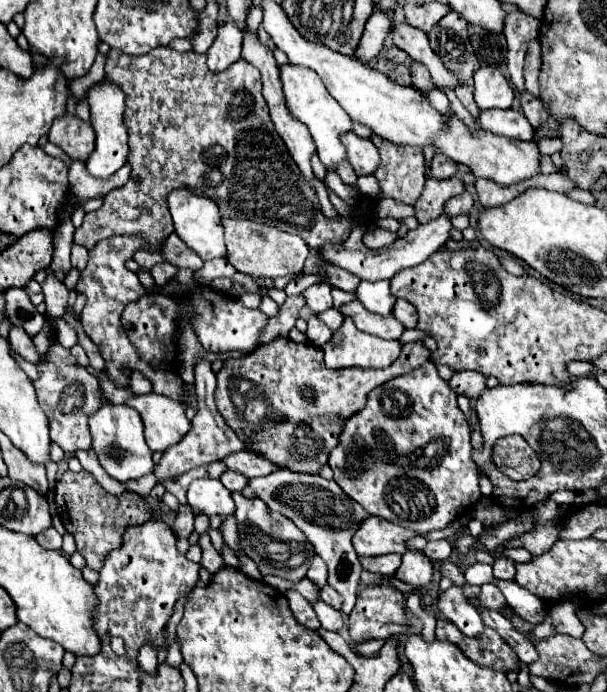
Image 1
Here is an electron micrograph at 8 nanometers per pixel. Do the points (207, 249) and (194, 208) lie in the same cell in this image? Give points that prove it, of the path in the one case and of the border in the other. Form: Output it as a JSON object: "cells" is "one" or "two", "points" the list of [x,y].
{"cells":"one","points":[[205,229]]}

